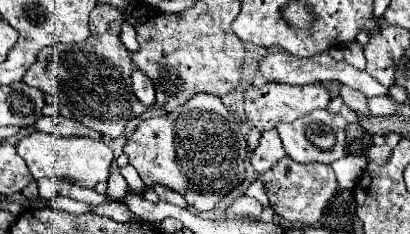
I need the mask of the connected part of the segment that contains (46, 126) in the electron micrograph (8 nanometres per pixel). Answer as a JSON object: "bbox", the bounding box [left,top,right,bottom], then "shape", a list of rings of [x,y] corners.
{"bbox":[32,116,102,140],"shape":[[[42,116],[40,120],[36,120],[36,124],[32,128],[42,130],[42,132],[50,132],[50,134],[56,134],[56,136],[90,136],[94,140],[102,138],[98,132],[86,128],[78,120],[68,120],[64,116],[58,116],[58,118]]]}

